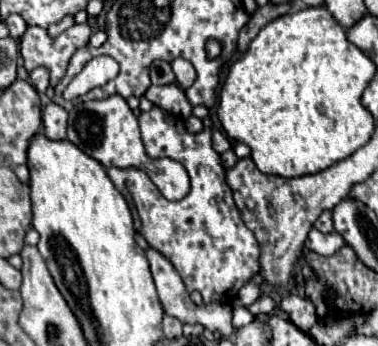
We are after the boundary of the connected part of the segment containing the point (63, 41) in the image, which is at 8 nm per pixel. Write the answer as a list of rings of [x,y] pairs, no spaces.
[[[75,23],[57,37],[51,37],[43,27],[27,27],[19,47],[25,59],[25,69],[31,73],[37,67],[45,67],[51,75],[51,83],[59,83],[65,75],[71,55],[89,43],[89,23]]]

